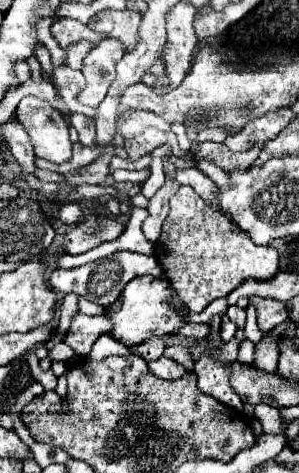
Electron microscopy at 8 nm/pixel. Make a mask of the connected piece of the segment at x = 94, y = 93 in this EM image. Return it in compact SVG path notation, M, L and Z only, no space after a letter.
M104 38L96 48L86 56L82 74L86 78L86 88L78 94L78 100L86 106L96 108L104 96L112 80L116 78L116 62L126 54L122 42L114 38Z

